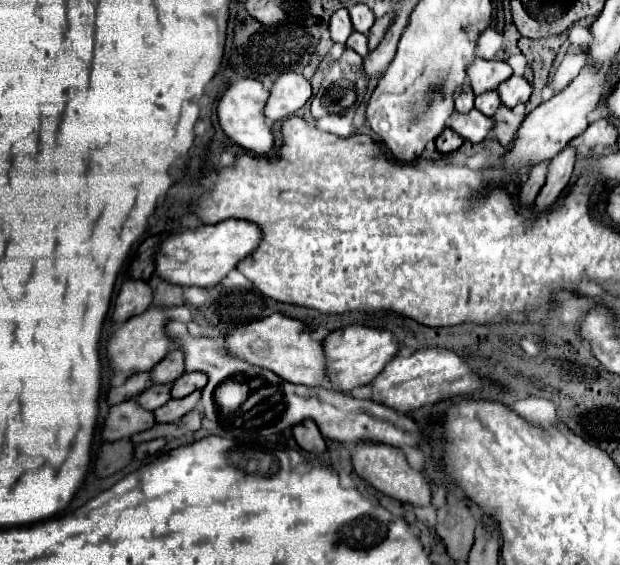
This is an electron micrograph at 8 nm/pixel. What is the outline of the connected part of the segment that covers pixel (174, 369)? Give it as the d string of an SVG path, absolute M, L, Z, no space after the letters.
M174 350L166 354L164 360L160 360L152 370L150 378L154 384L168 384L174 382L178 376L184 374L184 356L180 350Z

